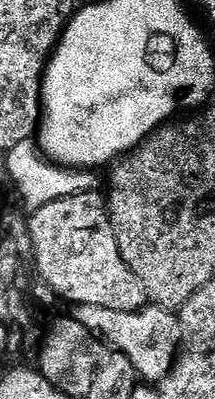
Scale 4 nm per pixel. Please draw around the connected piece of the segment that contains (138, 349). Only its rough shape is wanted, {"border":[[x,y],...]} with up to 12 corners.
{"border":[[170,308],[71,315],[126,364],[160,381],[173,367],[179,319]]}

